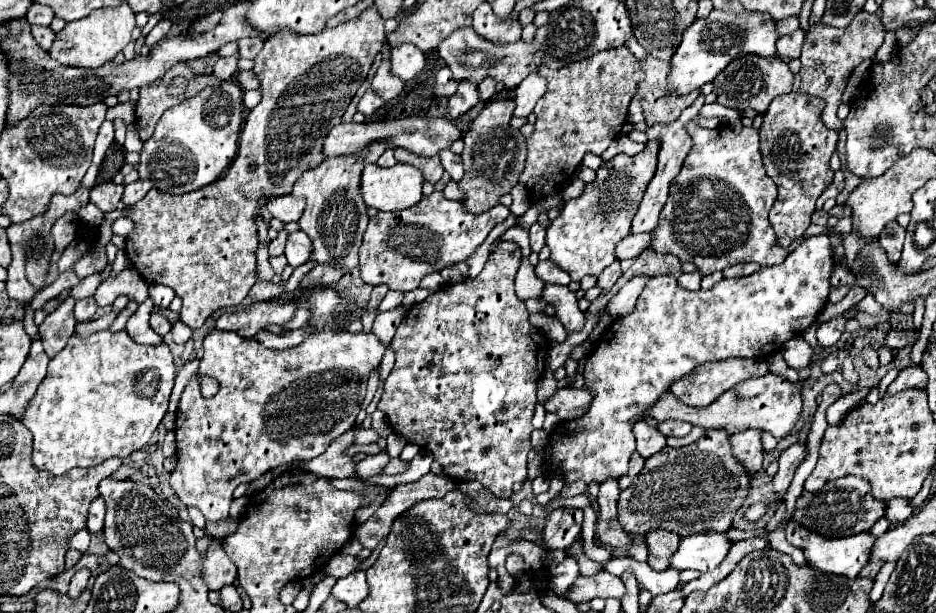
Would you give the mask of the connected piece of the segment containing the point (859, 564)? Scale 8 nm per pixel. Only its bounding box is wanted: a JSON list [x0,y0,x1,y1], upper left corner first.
[767,502,875,578]

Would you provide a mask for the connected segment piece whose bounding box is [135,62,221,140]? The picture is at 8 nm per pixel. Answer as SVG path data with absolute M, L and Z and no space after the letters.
M181 62L181 64L175 64L155 84L141 88L141 96L135 106L135 124L139 128L141 140L149 140L157 120L163 116L167 108L195 96L205 86L219 86L219 84L221 82L217 80L217 76L213 74L197 76Z

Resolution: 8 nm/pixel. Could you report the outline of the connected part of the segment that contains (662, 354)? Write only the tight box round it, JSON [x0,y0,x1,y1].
[543,238,835,484]

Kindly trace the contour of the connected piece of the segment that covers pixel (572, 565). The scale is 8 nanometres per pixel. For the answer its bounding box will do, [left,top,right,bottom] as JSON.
[551,556,579,594]

